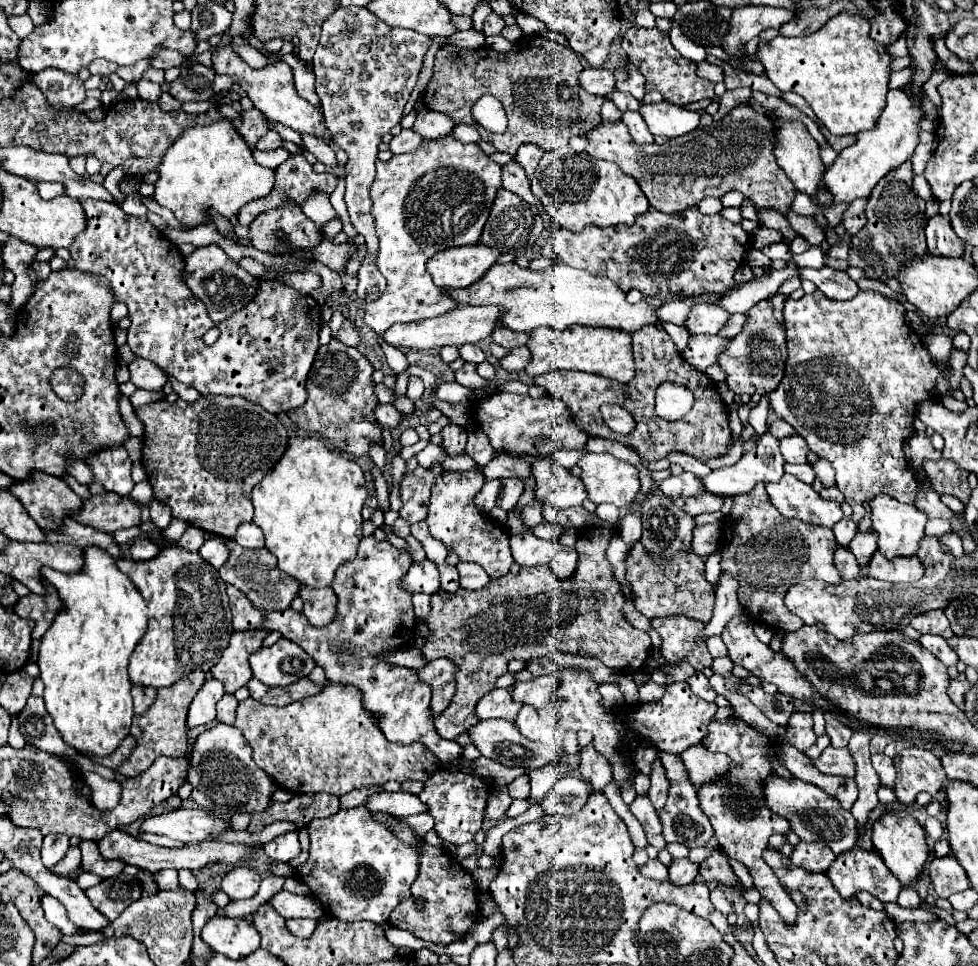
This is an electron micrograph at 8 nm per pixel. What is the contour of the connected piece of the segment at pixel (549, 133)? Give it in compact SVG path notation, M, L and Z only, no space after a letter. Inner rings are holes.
M522 36L506 54L488 46L462 48L458 52L466 60L466 64L460 68L452 64L452 52L454 46L450 48L450 44L438 50L434 76L428 82L422 100L426 108L452 116L456 124L476 126L480 138L494 144L498 152L516 156L516 150L522 144L536 144L544 152L558 150L568 144L570 136L584 136L602 122L600 106L608 98L588 94L578 82L578 76L584 70L578 54L568 48L556 46L544 36ZM556 50L558 54L562 54L562 60L558 64L548 64L546 54L552 54ZM488 92L502 102L508 114L508 128L504 134L492 134L484 130L472 116L472 106L478 102L480 96Z

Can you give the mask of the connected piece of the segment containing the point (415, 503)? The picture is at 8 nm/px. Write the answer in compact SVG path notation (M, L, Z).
M434 464L432 468L422 468L418 466L414 472L410 472L402 480L402 518L412 522L426 520L428 514L428 504L430 504L430 490L438 476L442 476L444 468L440 464Z

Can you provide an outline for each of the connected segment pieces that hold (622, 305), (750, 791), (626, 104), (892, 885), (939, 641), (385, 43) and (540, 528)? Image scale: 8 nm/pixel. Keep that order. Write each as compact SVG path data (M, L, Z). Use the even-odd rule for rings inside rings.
M516 262L510 264L494 264L478 282L468 288L442 288L454 302L460 306L486 306L494 304L504 308L500 326L532 332L538 326L550 326L554 330L564 330L572 324L584 326L608 326L620 328L624 332L636 332L646 324L660 324L654 310L644 304L628 304L626 294L606 278L590 276L586 270L576 270L564 264L552 264L542 272L534 272L530 268L520 268Z
M732 716L724 722L712 720L708 724L708 734L704 736L700 744L712 752L724 752L726 756L732 758L732 768L728 774L722 774L720 778L710 780L698 788L700 808L708 816L716 832L716 838L720 842L720 848L730 858L736 858L738 862L748 866L754 878L754 886L760 890L760 894L778 908L778 912L788 924L794 924L798 908L790 900L790 894L784 890L780 880L774 876L774 872L770 872L764 866L764 860L762 860L762 850L768 846L768 838L772 834L792 832L790 822L784 816L772 812L764 800L764 776L768 778L770 772L774 772L772 762L766 754L776 758L774 742L768 736L764 736L760 730Z
M618 90L612 92L610 98L612 98L612 102L616 104L616 108L618 108L620 112L626 112L626 110L638 110L638 108L640 108L640 102L634 100L634 96L622 94L622 92L618 92Z
M854 846L854 848L842 852L840 856L836 856L834 864L826 870L826 874L832 880L832 884L836 886L836 890L842 894L842 898L850 898L856 892L866 890L872 896L876 896L880 902L896 902L896 898L902 890L902 882L886 868L882 856L876 850L864 850L860 846Z
M922 634L918 640L926 650L930 650L938 660L946 666L956 665L958 662L958 654L948 646L948 642L942 636L934 636L934 634Z
M360 6L338 8L324 24L312 68L316 74L316 92L322 104L322 116L332 142L348 154L346 168L346 206L358 234L366 238L366 256L358 270L356 296L372 302L386 290L386 278L376 266L378 236L370 214L370 184L378 160L378 144L402 118L402 110L418 80L422 60L430 48L430 36L404 28L390 28L370 10Z
M542 520L538 526L532 528L532 534L534 534L536 538L550 540L550 542L558 544L558 542L560 542L560 536L562 536L562 526L560 526L560 524L552 524L552 522Z

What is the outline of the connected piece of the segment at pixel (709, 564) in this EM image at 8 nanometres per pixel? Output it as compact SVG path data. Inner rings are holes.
M720 550L712 552L712 554L706 558L706 578L712 580L712 584L716 586L718 576L720 576Z

